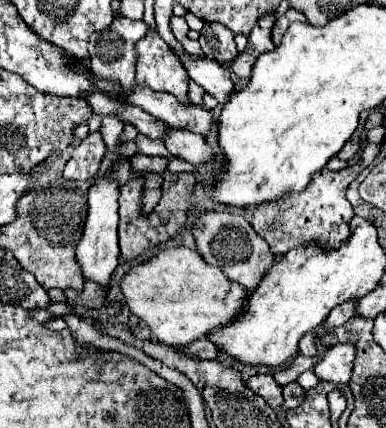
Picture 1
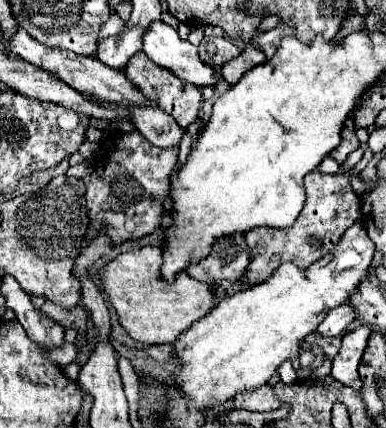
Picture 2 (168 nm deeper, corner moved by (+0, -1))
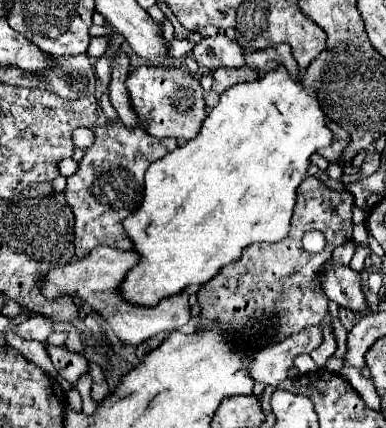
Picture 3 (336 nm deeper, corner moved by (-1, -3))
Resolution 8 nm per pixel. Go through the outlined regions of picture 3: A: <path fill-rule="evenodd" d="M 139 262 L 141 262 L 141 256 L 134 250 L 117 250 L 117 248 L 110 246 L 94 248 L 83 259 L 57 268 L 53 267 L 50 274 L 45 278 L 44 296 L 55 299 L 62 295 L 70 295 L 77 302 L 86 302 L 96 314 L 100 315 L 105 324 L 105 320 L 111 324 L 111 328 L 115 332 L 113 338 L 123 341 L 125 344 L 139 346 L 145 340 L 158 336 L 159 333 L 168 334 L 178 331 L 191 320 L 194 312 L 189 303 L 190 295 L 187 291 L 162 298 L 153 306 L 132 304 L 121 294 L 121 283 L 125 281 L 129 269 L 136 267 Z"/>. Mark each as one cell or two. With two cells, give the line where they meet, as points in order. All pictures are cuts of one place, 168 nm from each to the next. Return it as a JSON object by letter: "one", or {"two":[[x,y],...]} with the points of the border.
{"A":"one"}

